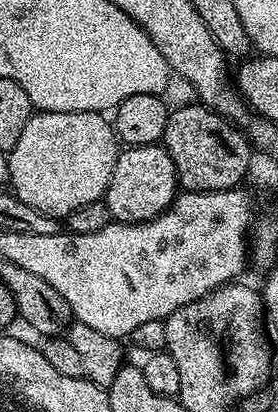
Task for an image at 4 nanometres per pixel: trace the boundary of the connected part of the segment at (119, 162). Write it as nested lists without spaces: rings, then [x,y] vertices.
[[[162,144],[133,145],[124,148],[115,161],[105,200],[116,222],[151,221],[171,207],[178,189],[179,180],[175,174],[173,159]]]

